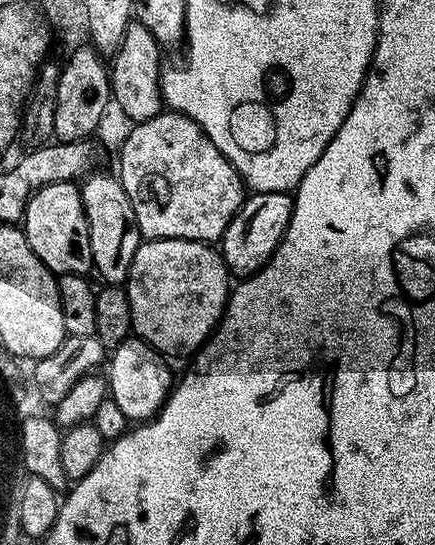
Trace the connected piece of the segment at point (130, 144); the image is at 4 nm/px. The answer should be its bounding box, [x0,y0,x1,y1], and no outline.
[118,110,246,241]

